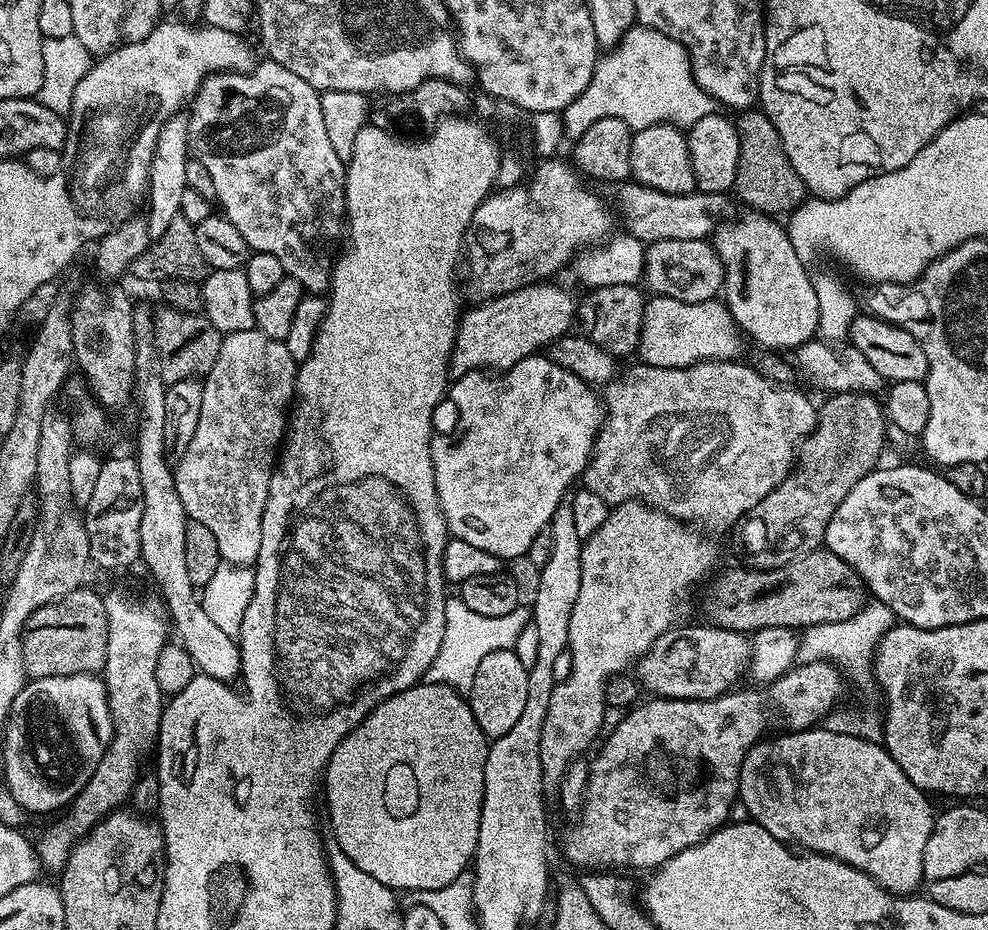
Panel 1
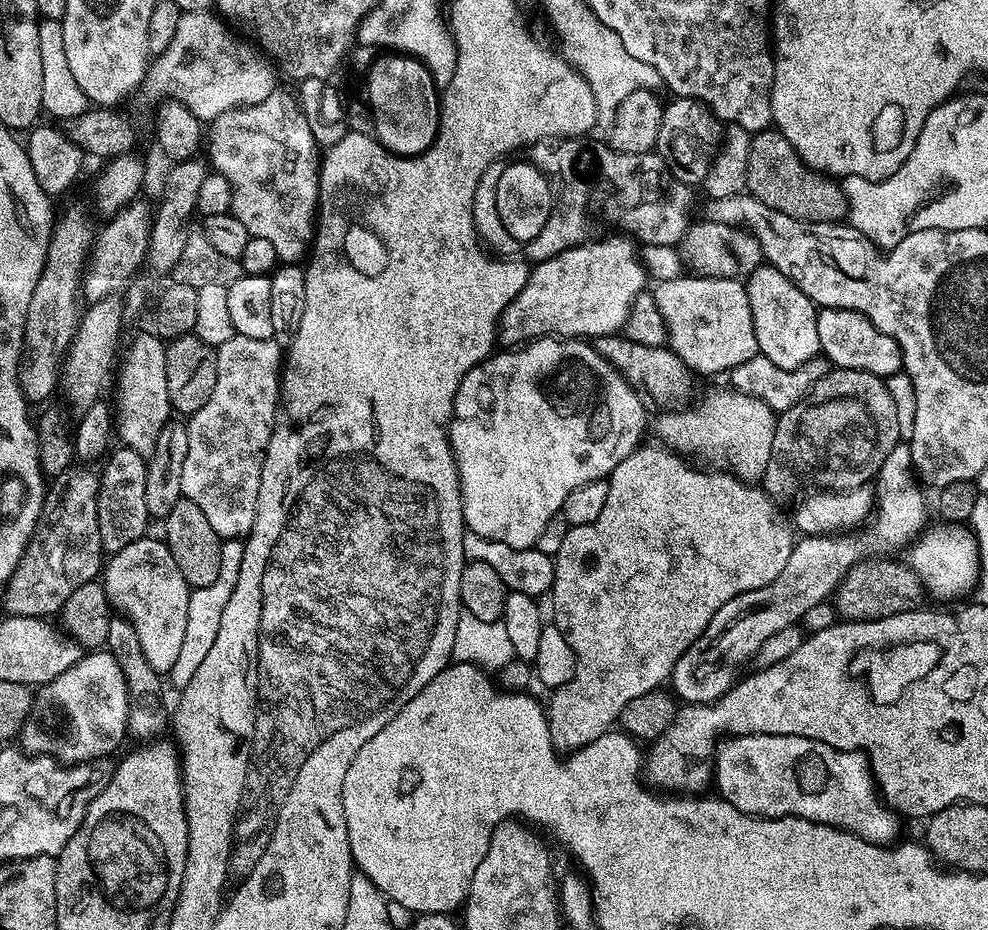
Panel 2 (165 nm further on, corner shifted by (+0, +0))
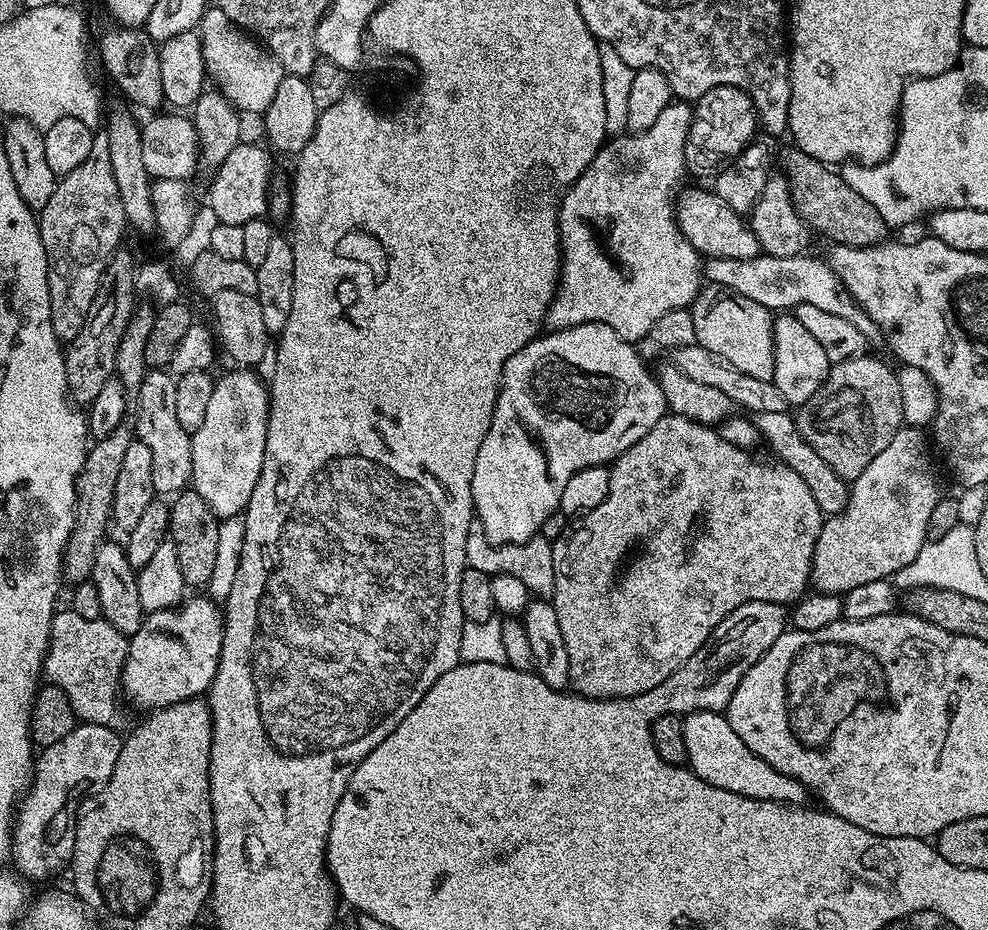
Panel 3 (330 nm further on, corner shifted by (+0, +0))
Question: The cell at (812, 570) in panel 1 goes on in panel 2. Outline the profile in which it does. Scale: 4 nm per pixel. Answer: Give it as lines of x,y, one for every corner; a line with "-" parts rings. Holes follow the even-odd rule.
869,558
861,560
855,564
846,574
846,578
837,586
834,593
834,603
836,611
845,621
850,620
881,620
882,618
890,618
894,614
902,614
903,612
914,612
921,607
920,604
926,597
926,589
924,583
918,578
918,574
914,574
907,562
896,561
896,558

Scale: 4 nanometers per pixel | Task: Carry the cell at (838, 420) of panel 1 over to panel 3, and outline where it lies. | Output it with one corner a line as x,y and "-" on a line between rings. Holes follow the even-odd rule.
868,355
835,361
828,369
824,385
808,401
799,405
795,413
796,425
802,438
806,438
806,442
818,452
819,457
829,463
831,470
847,482
856,480
858,474
862,474
862,470
866,470
866,466
870,466
870,462
874,462
874,458
878,458
878,454
890,446
890,438
894,438
894,434
898,434
904,424
902,394
898,391
898,378
893,365
883,364

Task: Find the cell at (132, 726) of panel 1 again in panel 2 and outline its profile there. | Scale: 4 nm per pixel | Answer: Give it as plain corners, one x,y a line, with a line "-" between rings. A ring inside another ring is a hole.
145,534
140,539
122,546
122,550
111,553
102,568
102,583
109,605
132,624
141,652
149,666
155,670
174,668
174,661
182,650
182,634
186,634
186,610
190,589
186,578
182,578
178,566
174,563
174,554
170,554
163,539
156,537
155,540
152,534

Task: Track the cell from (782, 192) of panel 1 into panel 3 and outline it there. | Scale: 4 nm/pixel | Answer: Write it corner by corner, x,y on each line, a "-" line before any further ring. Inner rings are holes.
789,147
784,156
782,175
788,179
790,194
798,214
813,233
821,232
832,244
865,248
879,244
889,235
890,229
884,223
882,214
850,186
835,167
823,164
821,160
810,158
802,149

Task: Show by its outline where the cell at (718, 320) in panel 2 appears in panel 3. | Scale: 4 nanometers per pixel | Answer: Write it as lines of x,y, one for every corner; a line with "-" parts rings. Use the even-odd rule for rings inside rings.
711,283
701,287
690,305
690,311
694,318
697,344
720,359
731,362
738,370
742,370
742,374
750,374
750,378
771,380
774,374
774,316
771,311
734,290

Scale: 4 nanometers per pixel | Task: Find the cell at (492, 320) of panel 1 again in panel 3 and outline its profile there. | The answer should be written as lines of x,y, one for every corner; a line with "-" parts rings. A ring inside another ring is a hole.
673,102
666,106
666,110
662,110
658,122
654,122
654,126
650,126
650,130
635,134
616,134
605,139
603,146
598,150
598,154
594,154
594,158
586,166
586,170
563,193
564,200
562,196
558,204
558,215
560,217
560,281
556,283
556,294
553,296
551,304
548,305
546,324
549,329
573,328
590,322
598,322
610,326
614,330
614,334
618,334
623,340
640,342
643,336
645,339
651,333
654,322
658,322
658,318
662,318
662,314
666,314
670,310
688,308
695,300
696,295
699,294
702,287
702,257
696,251
695,246
679,230
674,211
674,192
672,196
672,188
677,187
676,189
679,189
681,187
680,179
686,176
684,147
686,146
688,127
692,121
693,111
694,108
691,103
-
588,220
612,221
609,222
608,228
604,224
598,225
595,232
588,225

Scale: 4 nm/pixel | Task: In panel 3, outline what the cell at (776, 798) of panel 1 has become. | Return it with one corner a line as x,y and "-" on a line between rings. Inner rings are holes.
689,711
683,717
684,740
686,746
687,767
702,778
711,788
730,790
734,794
742,794
755,800
774,800
778,804
800,806
805,803
805,785
793,776
780,772
762,757
756,756
734,734
727,715
716,712

